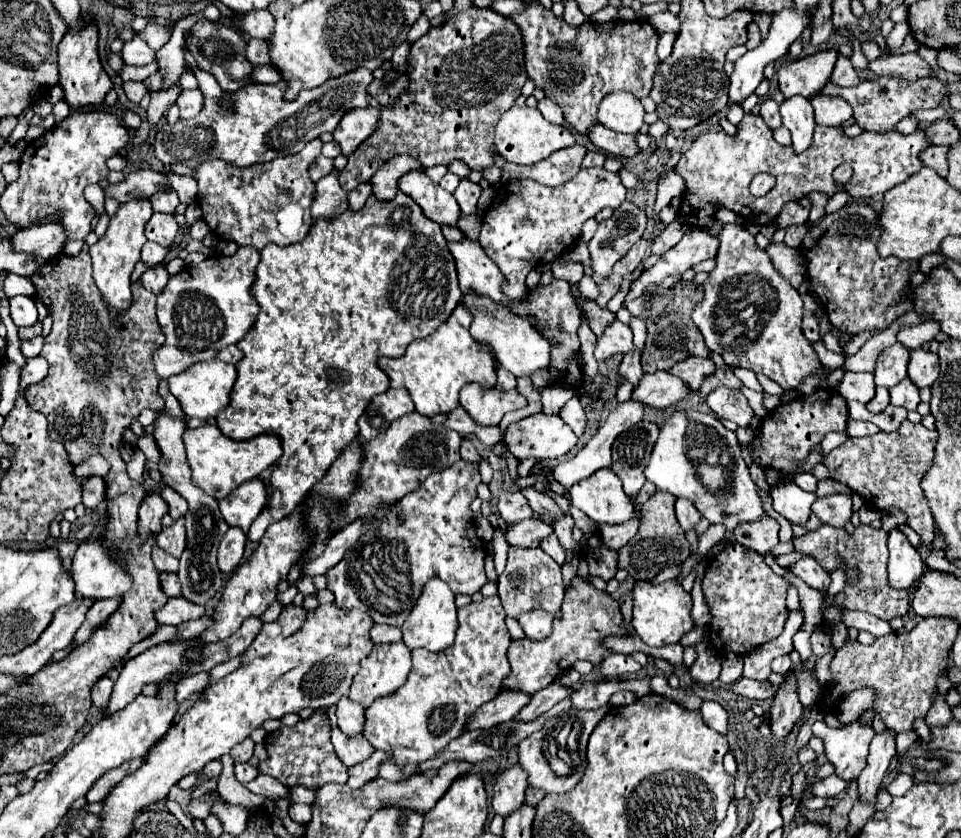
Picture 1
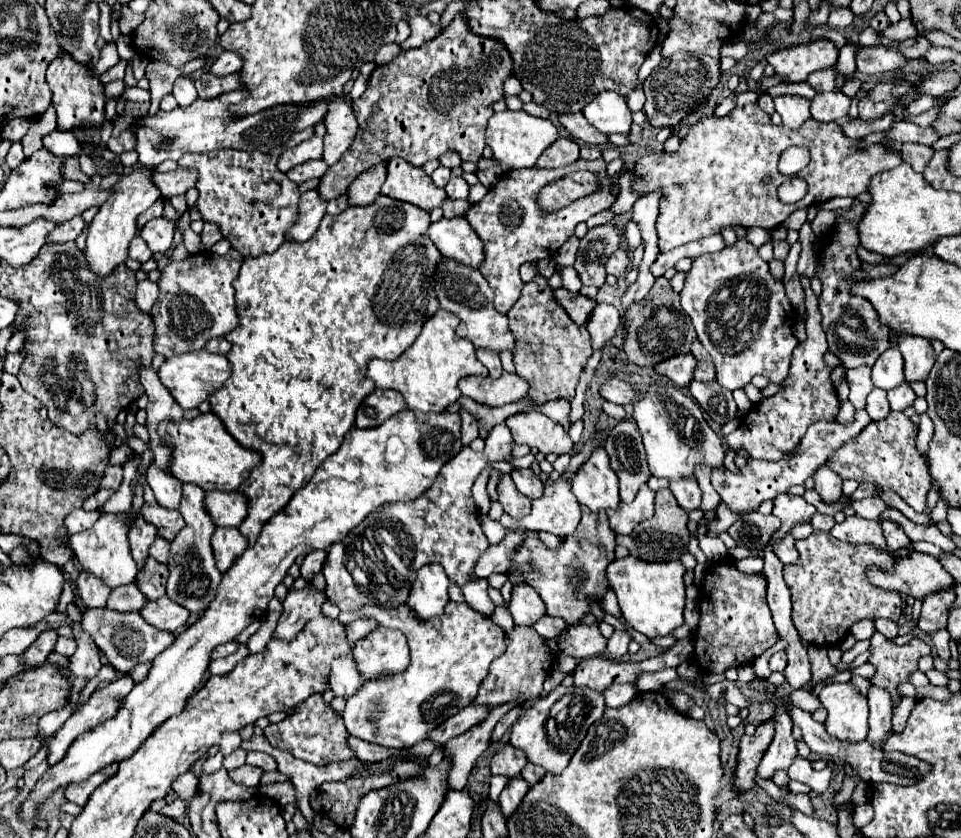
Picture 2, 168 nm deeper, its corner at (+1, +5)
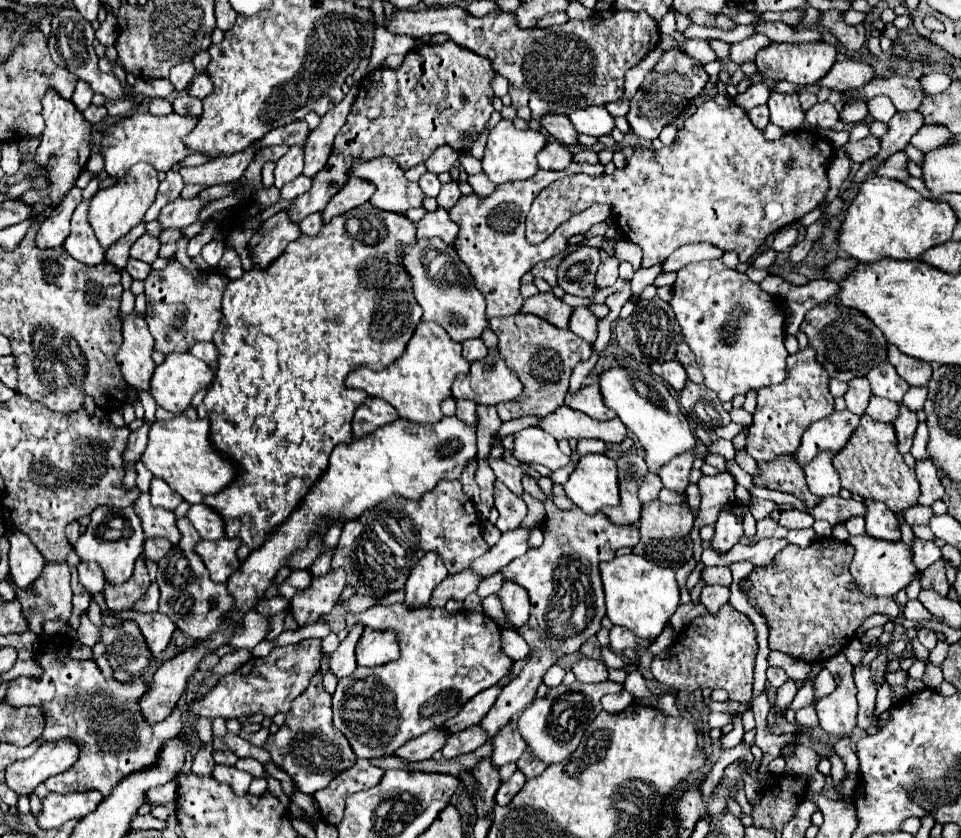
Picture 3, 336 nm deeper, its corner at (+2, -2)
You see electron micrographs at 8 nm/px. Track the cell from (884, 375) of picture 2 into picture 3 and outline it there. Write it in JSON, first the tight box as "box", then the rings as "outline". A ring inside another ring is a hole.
{"box":[867,362,909,402],"outline":[[[883,362],[881,366],[869,370],[867,380],[871,382],[871,392],[875,396],[881,396],[893,402],[901,402],[905,392],[909,390],[909,384],[897,374],[893,364],[889,362]]]}

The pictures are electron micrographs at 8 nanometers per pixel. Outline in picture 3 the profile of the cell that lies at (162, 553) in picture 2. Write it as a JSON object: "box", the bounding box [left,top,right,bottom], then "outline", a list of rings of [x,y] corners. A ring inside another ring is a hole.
{"box":[145,538,171,562],"outline":[[[153,538],[145,540],[145,556],[153,562],[159,562],[169,552],[169,548],[171,548],[169,540],[153,540]]]}

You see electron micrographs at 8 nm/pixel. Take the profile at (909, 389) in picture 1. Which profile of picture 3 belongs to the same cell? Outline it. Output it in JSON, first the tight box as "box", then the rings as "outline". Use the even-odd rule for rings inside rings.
{"box":[893,402,919,454],"outline":[[[899,402],[899,416],[897,416],[897,420],[893,422],[893,426],[897,428],[899,452],[903,452],[903,454],[907,454],[907,452],[909,452],[917,424],[919,424],[919,420],[917,420],[915,412],[911,412],[905,404],[901,404],[901,402]]]}

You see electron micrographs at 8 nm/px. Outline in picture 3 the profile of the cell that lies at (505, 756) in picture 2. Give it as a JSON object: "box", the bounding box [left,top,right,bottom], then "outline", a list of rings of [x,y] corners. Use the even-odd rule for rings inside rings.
{"box":[491,720,527,768],"outline":[[[511,720],[499,732],[499,736],[495,736],[491,740],[491,744],[495,746],[495,752],[493,752],[493,758],[491,758],[495,768],[501,768],[503,764],[509,764],[509,762],[517,762],[527,748],[527,744],[521,740],[521,734],[517,732],[517,722],[515,720]]]}

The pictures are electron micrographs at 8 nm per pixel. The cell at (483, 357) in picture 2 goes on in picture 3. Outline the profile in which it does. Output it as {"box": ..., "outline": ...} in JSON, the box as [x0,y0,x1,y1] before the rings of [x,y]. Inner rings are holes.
{"box":[463,338,487,362],"outline":[[[481,338],[467,340],[467,342],[463,342],[463,356],[469,362],[473,362],[473,360],[485,360],[487,358],[487,346],[483,344]]]}

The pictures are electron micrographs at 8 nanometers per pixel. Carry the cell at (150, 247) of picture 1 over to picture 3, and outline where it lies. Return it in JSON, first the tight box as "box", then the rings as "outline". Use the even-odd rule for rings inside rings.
{"box":[125,258,151,280],"outline":[[[129,258],[129,262],[127,262],[125,270],[133,276],[133,280],[145,280],[145,278],[147,278],[147,274],[151,272],[151,266],[149,266],[149,264],[145,264],[145,262],[141,262],[141,260]]]}

